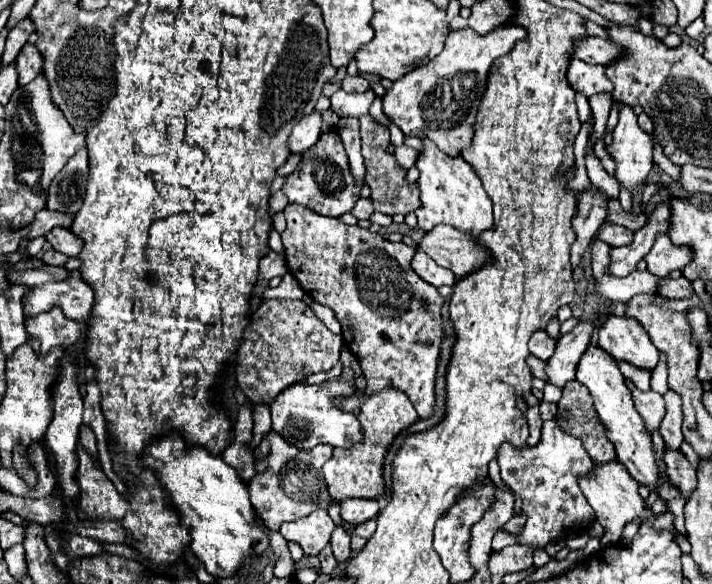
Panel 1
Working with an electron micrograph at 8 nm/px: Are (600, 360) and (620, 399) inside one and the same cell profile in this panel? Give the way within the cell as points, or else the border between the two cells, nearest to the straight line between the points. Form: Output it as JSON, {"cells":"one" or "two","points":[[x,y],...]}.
{"cells":"one","points":[[604,387]]}

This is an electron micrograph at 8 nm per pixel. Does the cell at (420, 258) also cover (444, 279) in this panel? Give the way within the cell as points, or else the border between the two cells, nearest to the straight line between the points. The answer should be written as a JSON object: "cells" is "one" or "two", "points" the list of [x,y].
{"cells":"one","points":[[426,275],[436,280]]}

